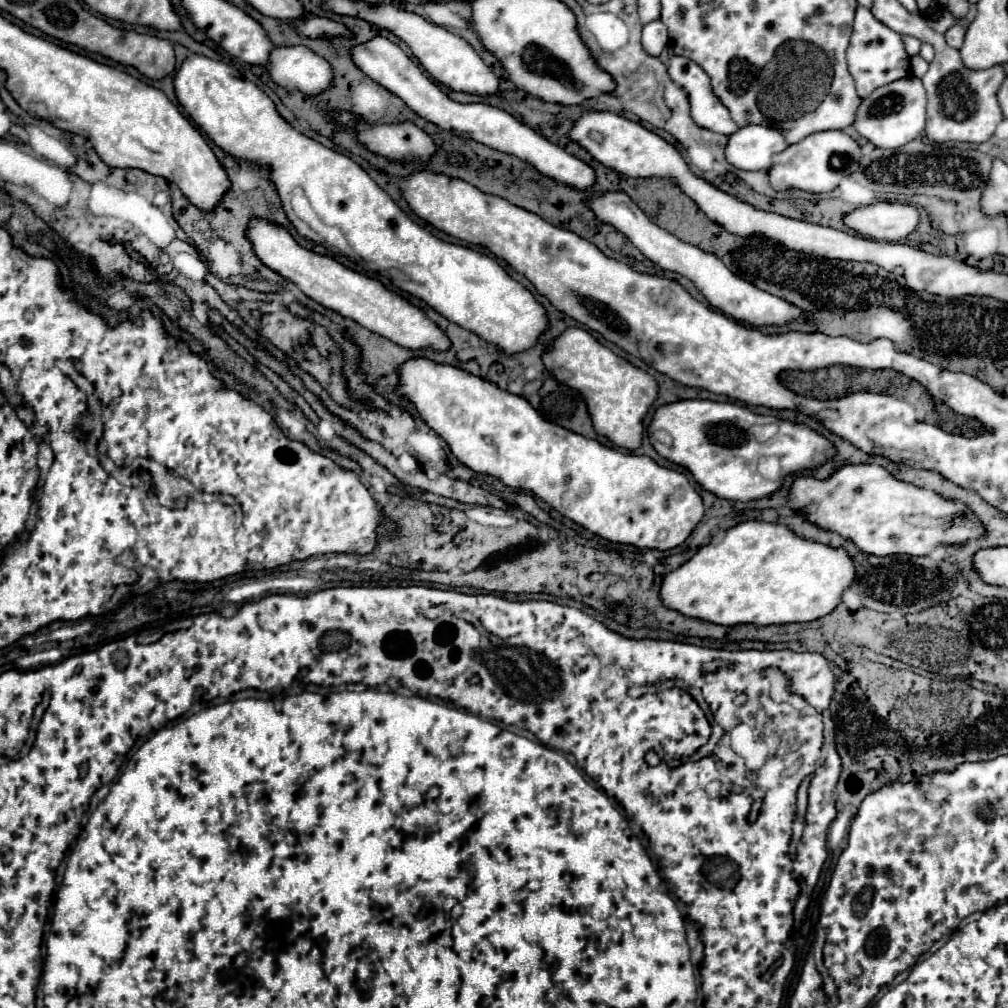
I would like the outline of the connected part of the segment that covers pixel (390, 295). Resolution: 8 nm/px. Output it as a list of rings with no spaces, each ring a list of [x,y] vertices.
[[[252,218],[246,226],[246,240],[252,244],[252,252],[264,266],[294,282],[306,296],[342,314],[344,318],[356,320],[364,328],[396,342],[398,346],[408,350],[430,348],[434,352],[446,352],[452,346],[446,332],[436,322],[426,318],[418,306],[388,290],[378,278],[350,270],[332,256],[322,256],[302,248],[284,226],[268,222],[266,218]]]

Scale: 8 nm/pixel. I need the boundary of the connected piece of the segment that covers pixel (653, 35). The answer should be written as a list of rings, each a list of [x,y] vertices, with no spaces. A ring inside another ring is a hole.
[[[660,20],[644,24],[644,28],[642,28],[642,46],[648,54],[660,56],[660,52],[666,44],[668,44],[668,32],[666,32],[666,26]]]

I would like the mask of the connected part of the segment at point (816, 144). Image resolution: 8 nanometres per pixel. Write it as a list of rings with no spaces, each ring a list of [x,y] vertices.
[[[826,130],[818,134],[810,134],[798,144],[788,146],[778,158],[774,158],[774,166],[770,168],[770,184],[776,190],[800,188],[806,192],[832,192],[838,188],[844,176],[854,174],[860,168],[860,144],[842,130]]]

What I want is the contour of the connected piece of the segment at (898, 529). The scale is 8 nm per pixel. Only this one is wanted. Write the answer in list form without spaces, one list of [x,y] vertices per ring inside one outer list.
[[[856,464],[844,466],[834,472],[828,480],[814,480],[810,476],[796,478],[790,490],[790,506],[800,512],[808,512],[808,520],[826,530],[834,530],[846,538],[852,538],[854,544],[866,552],[876,556],[892,556],[892,554],[908,554],[908,556],[928,556],[940,546],[962,546],[968,540],[978,540],[986,536],[984,524],[976,518],[972,508],[962,500],[944,498],[934,490],[918,488],[914,484],[896,480],[890,470],[876,464]]]

